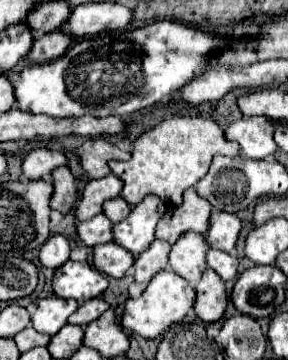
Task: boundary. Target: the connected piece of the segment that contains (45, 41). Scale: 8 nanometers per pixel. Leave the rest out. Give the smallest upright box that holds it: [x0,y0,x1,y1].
[29,30,73,62]

